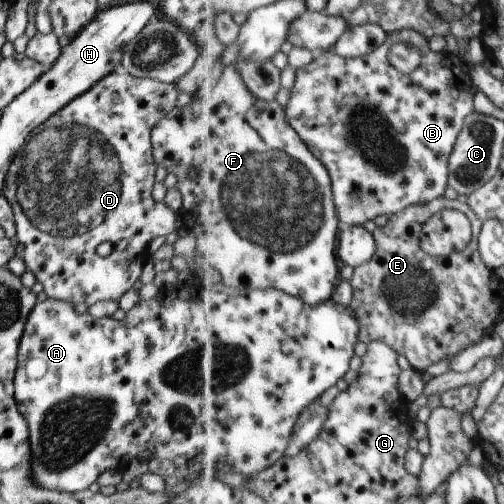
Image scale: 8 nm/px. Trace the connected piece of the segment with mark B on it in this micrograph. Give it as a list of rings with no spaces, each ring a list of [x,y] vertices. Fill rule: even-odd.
[[[407,30],[395,32],[388,35],[388,40],[382,48],[378,48],[372,54],[361,57],[345,57],[339,55],[334,50],[319,53],[312,61],[312,64],[299,68],[297,70],[297,82],[291,92],[291,98],[287,106],[288,120],[295,125],[296,130],[300,132],[307,141],[312,152],[324,161],[324,164],[331,171],[333,184],[336,190],[336,208],[339,209],[339,218],[343,220],[346,227],[364,226],[366,222],[375,220],[378,216],[386,214],[386,216],[395,215],[404,212],[406,208],[410,208],[415,204],[430,204],[434,200],[442,199],[447,196],[450,190],[450,158],[454,154],[458,137],[466,124],[466,118],[475,112],[474,95],[476,84],[472,78],[471,72],[466,69],[466,62],[456,54],[446,54],[446,52],[434,52],[430,46],[430,40],[417,30]],[[408,42],[416,48],[420,48],[422,52],[423,62],[418,70],[414,70],[412,74],[404,74],[400,72],[392,62],[390,62],[390,52],[396,44]]]

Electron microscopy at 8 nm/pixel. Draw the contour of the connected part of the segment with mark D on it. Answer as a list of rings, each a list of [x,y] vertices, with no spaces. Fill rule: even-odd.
[[[120,64],[88,92],[50,116],[46,123],[31,132],[28,141],[20,147],[20,155],[8,169],[1,195],[14,210],[15,238],[24,245],[22,260],[37,282],[42,284],[48,299],[62,300],[72,306],[118,301],[141,280],[142,267],[151,257],[148,250],[150,241],[159,236],[180,239],[179,216],[164,201],[156,202],[152,196],[156,164],[151,130],[179,105],[185,94],[186,86],[138,78],[128,74]],[[102,242],[112,245],[110,255],[105,257],[96,252]]]

